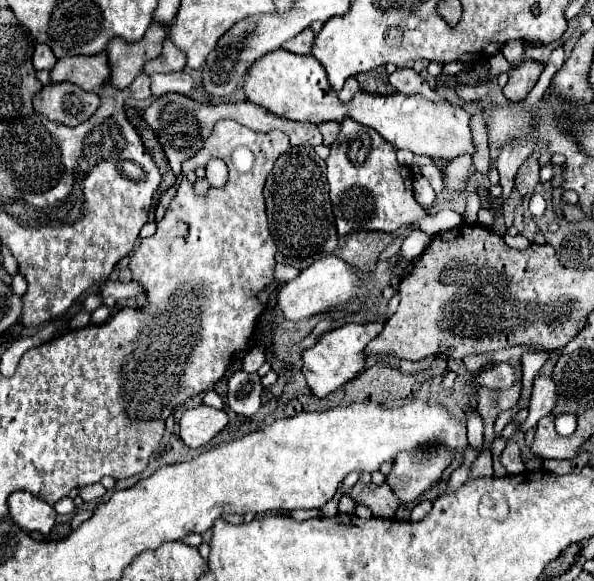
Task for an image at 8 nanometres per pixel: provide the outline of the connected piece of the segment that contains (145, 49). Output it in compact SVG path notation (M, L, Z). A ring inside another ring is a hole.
M155 22L149 26L141 42L127 44L121 38L113 38L105 50L111 70L109 84L115 86L117 90L127 88L143 72L143 64L161 54L161 46L165 38L167 38L167 28Z

